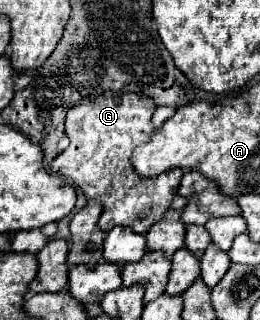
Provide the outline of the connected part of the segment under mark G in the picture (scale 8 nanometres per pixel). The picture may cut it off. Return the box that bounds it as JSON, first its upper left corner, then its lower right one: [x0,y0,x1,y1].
[52,92,184,234]

